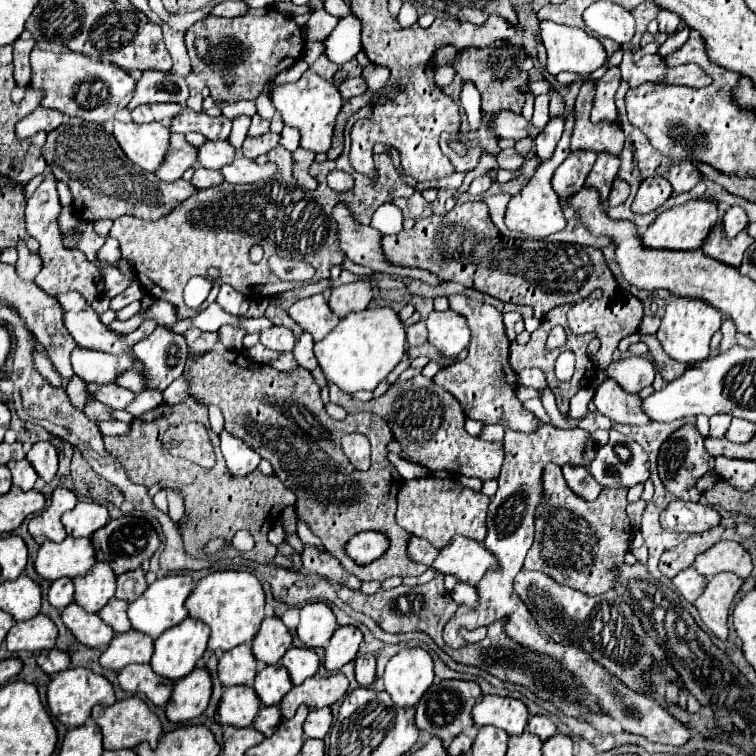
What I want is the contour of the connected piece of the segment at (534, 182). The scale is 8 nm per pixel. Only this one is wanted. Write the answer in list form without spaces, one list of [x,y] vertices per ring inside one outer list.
[[[571,111],[565,119],[565,131],[563,131],[563,137],[561,141],[557,143],[557,151],[553,153],[553,159],[545,159],[535,175],[527,181],[527,185],[511,197],[509,205],[507,205],[507,213],[505,213],[505,225],[511,229],[511,231],[519,231],[523,237],[527,239],[543,239],[551,233],[557,233],[561,229],[565,229],[567,221],[563,217],[563,207],[559,203],[559,197],[555,195],[553,187],[551,187],[551,175],[553,171],[559,167],[559,163],[565,161],[565,157],[569,155],[569,139],[571,139],[571,131],[573,131],[573,125],[575,125],[575,113]]]

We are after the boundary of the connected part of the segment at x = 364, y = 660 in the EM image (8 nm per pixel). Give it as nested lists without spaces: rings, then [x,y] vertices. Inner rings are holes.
[[[361,655],[355,659],[355,677],[357,677],[357,683],[363,685],[363,687],[369,687],[377,673],[375,673],[375,657],[373,655]]]

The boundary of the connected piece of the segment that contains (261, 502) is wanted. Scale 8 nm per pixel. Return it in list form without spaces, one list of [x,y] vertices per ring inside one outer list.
[[[191,399],[191,403],[185,401],[179,407],[177,417],[175,417],[175,413],[171,413],[169,419],[167,419],[167,405],[163,403],[163,405],[147,411],[145,415],[137,417],[131,423],[131,431],[127,435],[105,437],[105,447],[109,453],[113,453],[119,459],[119,463],[127,471],[127,477],[133,483],[141,483],[141,485],[151,487],[155,481],[161,479],[165,483],[165,487],[175,487],[175,489],[183,491],[185,515],[181,521],[181,535],[183,535],[187,555],[201,557],[201,559],[215,559],[215,557],[203,555],[203,545],[207,541],[211,541],[215,537],[231,539],[239,529],[247,529],[257,541],[257,549],[249,551],[251,561],[271,563],[273,557],[277,555],[277,547],[267,541],[267,531],[277,521],[283,507],[295,503],[295,493],[291,489],[287,489],[277,479],[277,475],[263,475],[261,471],[259,471],[259,477],[257,475],[245,475],[245,477],[231,475],[231,471],[227,471],[227,465],[223,463],[223,455],[219,451],[219,437],[217,437],[217,433],[213,433],[213,429],[209,429],[211,441],[213,441],[213,447],[217,453],[217,465],[213,469],[203,469],[203,467],[199,467],[187,459],[179,459],[179,457],[169,455],[163,449],[163,441],[161,441],[165,427],[175,425],[177,419],[187,421],[189,417],[193,421],[201,421],[203,425],[209,425],[207,409],[199,407],[193,399]]]

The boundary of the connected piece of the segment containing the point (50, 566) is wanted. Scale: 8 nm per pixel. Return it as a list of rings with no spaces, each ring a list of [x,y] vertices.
[[[65,537],[61,543],[45,541],[35,559],[35,571],[47,579],[85,575],[95,563],[95,549],[91,539]]]

